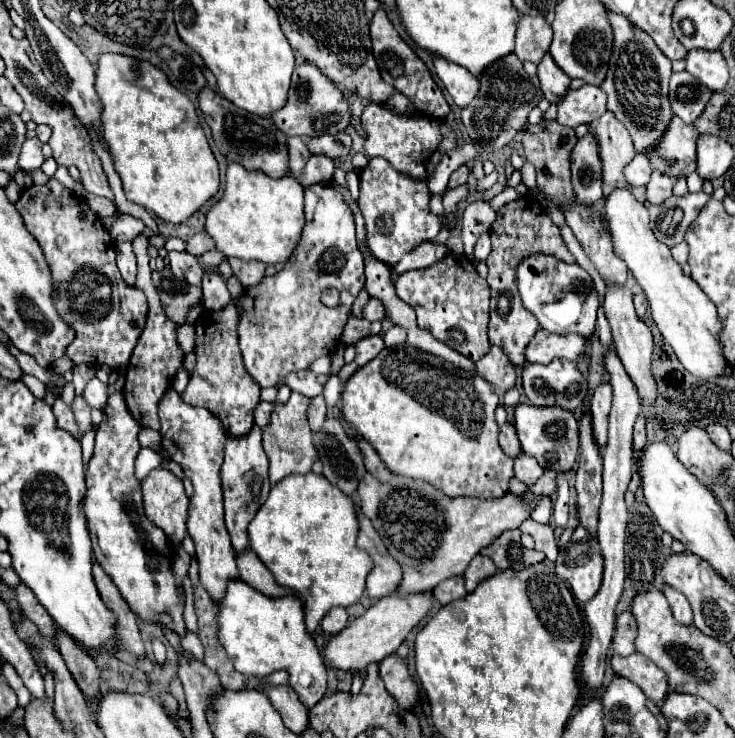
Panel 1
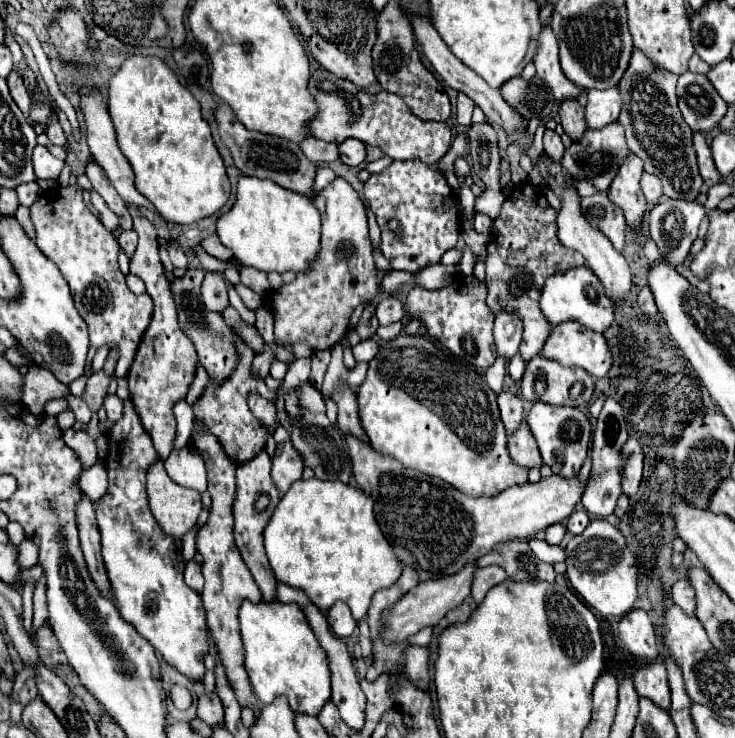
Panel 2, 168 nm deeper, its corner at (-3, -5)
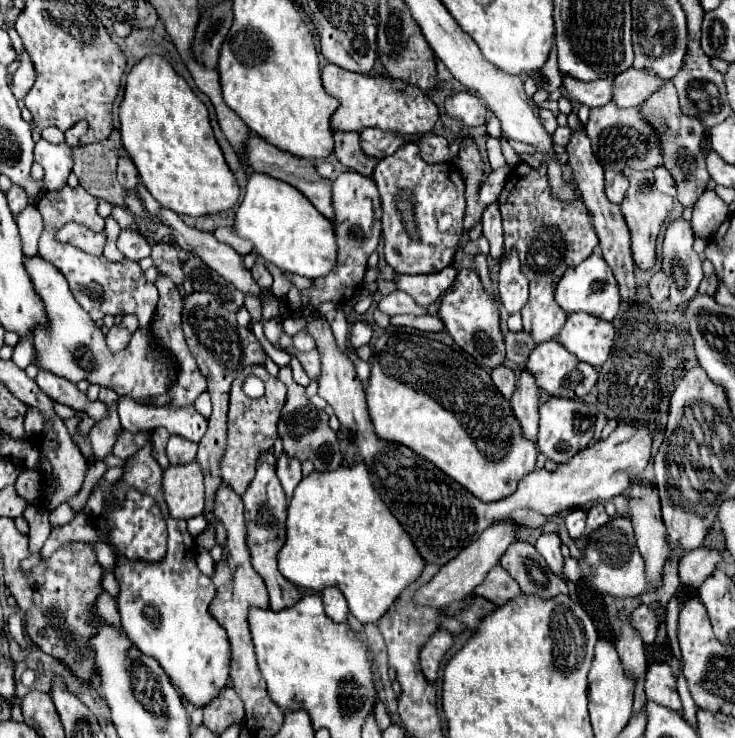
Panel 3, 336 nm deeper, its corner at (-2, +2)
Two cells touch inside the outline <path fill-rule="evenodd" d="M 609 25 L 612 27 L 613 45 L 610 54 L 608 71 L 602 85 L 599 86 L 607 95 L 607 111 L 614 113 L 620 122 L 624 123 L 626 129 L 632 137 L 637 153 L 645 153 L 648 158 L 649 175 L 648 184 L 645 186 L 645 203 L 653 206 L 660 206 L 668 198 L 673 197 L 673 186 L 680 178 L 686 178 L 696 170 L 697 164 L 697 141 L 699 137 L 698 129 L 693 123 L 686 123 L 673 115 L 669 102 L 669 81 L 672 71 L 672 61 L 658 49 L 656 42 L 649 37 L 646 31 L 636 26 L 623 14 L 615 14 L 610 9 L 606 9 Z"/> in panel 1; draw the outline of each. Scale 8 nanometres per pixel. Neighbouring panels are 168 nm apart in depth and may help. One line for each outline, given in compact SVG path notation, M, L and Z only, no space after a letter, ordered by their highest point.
M606 9L609 25L612 27L613 45L608 71L602 85L607 95L607 111L614 113L624 123L632 137L637 153L645 153L668 127L673 112L669 102L669 81L672 61L658 49L656 42L646 31L636 26L623 14Z
M672 115L672 119L669 119L668 127L665 127L663 134L653 143L653 147L649 151L645 151L649 169L651 169L648 184L645 186L645 203L660 206L668 198L673 197L673 186L676 185L676 182L679 182L680 178L686 178L696 170L698 137L698 129L693 126L693 123L683 122L680 117Z

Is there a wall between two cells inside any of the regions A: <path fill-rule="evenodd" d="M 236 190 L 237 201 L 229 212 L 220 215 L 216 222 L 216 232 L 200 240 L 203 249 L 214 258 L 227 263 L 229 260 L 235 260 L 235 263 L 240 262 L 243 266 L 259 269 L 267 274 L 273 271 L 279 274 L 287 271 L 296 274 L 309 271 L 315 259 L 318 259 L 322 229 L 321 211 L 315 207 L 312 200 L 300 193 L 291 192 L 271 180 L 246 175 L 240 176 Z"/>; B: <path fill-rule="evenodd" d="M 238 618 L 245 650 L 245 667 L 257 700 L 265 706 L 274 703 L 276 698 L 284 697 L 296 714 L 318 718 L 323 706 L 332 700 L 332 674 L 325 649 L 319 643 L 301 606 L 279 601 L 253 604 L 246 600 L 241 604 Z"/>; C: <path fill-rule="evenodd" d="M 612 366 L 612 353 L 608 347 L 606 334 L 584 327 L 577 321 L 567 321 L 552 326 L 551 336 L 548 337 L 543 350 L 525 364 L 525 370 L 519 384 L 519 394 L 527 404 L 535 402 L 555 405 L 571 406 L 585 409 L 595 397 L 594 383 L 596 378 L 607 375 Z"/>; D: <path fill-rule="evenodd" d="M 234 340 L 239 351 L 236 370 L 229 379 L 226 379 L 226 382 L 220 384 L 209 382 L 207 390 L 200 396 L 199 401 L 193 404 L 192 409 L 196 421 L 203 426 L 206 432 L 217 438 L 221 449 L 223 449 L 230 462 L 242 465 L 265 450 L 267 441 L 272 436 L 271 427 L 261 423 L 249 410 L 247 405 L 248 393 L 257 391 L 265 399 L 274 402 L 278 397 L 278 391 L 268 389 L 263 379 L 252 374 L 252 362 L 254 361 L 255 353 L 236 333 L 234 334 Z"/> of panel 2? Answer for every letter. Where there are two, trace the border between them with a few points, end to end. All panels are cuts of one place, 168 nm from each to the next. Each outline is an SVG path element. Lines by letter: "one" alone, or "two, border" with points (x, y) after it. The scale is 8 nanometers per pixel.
A: two, border (216, 233), (218, 239), (232, 250), (234, 259)
B: one
C: two, border (540, 354), (547, 358), (552, 358), (563, 365), (579, 366), (595, 378)
D: one

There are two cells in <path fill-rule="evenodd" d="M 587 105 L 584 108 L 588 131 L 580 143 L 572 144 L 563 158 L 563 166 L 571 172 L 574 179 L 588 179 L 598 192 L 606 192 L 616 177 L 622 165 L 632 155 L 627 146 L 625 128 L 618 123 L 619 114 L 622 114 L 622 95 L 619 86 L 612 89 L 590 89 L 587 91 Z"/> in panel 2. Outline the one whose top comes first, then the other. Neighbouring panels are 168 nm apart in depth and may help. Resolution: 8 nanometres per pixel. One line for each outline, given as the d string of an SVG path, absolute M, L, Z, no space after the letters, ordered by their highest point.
M619 86L612 89L590 89L587 91L587 105L584 108L584 119L588 128L600 128L618 121L622 114L622 95Z
M615 121L600 128L588 128L584 139L580 143L572 144L567 149L567 155L563 158L563 166L571 172L574 179L588 179L598 192L606 192L616 177L622 165L632 155L631 148L627 146L625 128L621 123Z

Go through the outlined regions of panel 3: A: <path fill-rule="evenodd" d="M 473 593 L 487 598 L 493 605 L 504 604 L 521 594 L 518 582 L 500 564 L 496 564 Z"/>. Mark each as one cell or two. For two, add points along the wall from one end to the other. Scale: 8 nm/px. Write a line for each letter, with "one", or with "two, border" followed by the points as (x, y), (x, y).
A: one

